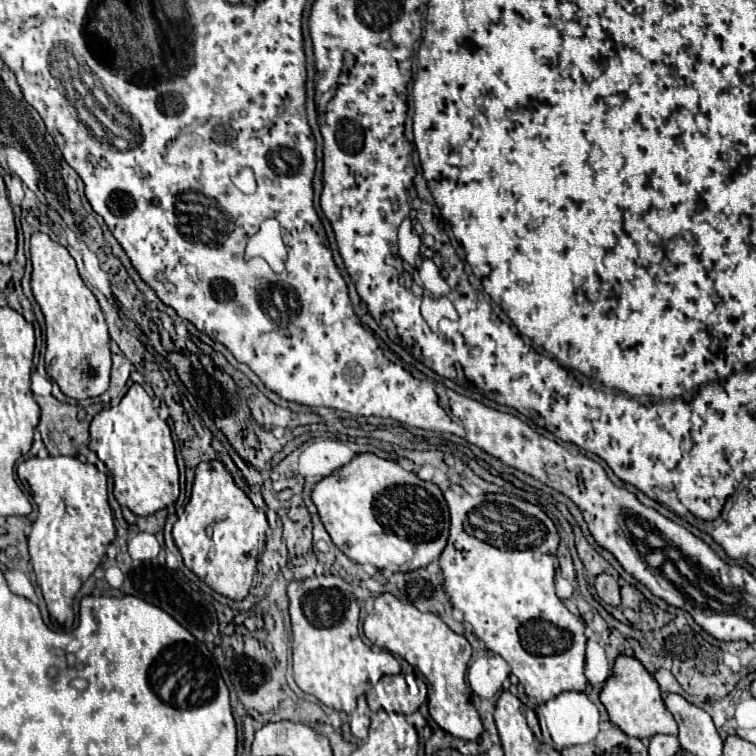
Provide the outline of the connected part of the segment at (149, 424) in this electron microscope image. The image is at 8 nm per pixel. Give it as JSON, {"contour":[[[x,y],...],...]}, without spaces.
{"contour":[[[134,383],[118,405],[100,411],[90,423],[90,449],[110,469],[114,477],[114,497],[136,515],[152,515],[176,503],[178,465],[170,427],[160,419],[152,397]]]}

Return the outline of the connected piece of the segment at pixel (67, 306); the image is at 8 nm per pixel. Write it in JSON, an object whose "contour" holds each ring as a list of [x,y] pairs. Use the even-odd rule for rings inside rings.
{"contour":[[[34,233],[30,239],[30,259],[32,259],[32,293],[46,317],[46,371],[58,383],[60,391],[72,399],[98,397],[108,389],[110,383],[110,335],[100,309],[98,299],[82,281],[74,259],[68,249],[52,241],[46,233]]]}

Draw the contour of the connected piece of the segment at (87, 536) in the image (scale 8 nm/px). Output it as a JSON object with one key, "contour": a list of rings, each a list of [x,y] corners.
{"contour":[[[64,455],[46,459],[32,457],[20,463],[16,471],[18,479],[30,485],[32,499],[38,505],[38,517],[28,537],[37,586],[44,593],[50,617],[64,629],[70,629],[74,623],[74,595],[100,565],[106,547],[116,535],[112,509],[108,505],[108,475],[90,463]]]}

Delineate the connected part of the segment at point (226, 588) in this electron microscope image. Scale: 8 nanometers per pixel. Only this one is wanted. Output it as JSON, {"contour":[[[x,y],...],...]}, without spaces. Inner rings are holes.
{"contour":[[[210,461],[196,467],[190,501],[174,523],[172,535],[190,571],[220,595],[240,601],[248,595],[258,555],[265,549],[266,529],[268,521],[264,511],[256,509],[246,493],[236,487],[232,475],[220,461]]]}

